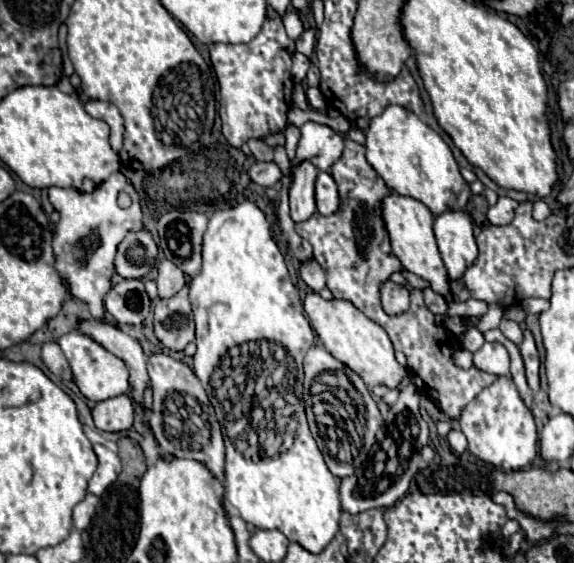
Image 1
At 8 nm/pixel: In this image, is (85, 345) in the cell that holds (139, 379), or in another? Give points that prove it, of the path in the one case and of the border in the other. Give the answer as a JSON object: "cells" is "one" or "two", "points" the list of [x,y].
{"cells":"two","points":[[79,330],[86,335],[90,335],[102,347],[105,347],[110,353],[124,361],[129,371],[129,394]]}

